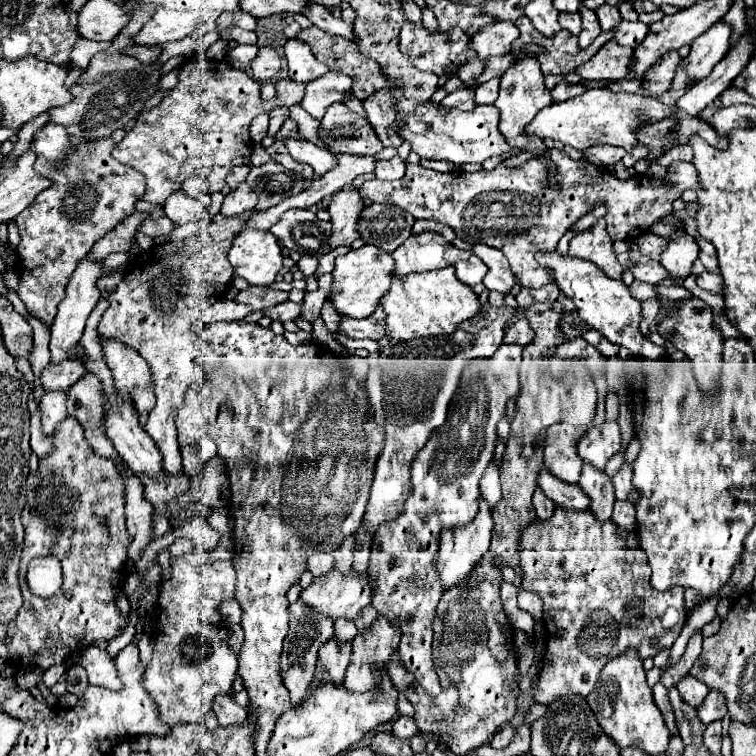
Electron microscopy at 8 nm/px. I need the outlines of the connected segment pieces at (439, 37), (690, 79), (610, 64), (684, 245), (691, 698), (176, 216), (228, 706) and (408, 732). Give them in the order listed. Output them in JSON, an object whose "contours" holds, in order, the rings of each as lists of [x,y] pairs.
{"contours":[[[[411,23],[403,25],[401,35],[399,35],[399,49],[419,67],[421,71],[431,71],[437,77],[447,77],[451,79],[457,71],[457,67],[465,65],[469,59],[473,59],[477,53],[469,47],[469,37],[461,29],[451,29],[449,33],[427,33],[425,27],[415,27]]],[[[717,21],[701,37],[697,37],[695,43],[691,45],[691,53],[685,59],[681,59],[677,67],[677,75],[671,83],[671,91],[689,89],[693,83],[705,79],[727,53],[729,35],[731,35],[731,27],[727,23]]],[[[607,41],[587,63],[577,67],[575,73],[585,81],[621,81],[629,73],[627,67],[631,57],[631,47],[621,47],[615,41]]],[[[691,235],[675,237],[671,239],[667,251],[661,255],[661,263],[663,267],[667,267],[667,271],[671,271],[671,275],[685,279],[687,275],[691,275],[693,261],[697,259],[697,255],[699,247]]],[[[687,675],[677,683],[677,689],[681,693],[681,697],[691,705],[691,707],[699,707],[703,703],[703,699],[709,693],[709,687],[703,685],[699,679]]],[[[175,191],[165,201],[163,211],[175,225],[183,225],[189,221],[199,221],[199,219],[209,219],[209,209],[199,199],[189,197],[185,191]]],[[[217,695],[213,699],[213,713],[219,719],[219,725],[235,725],[247,719],[247,709],[237,705],[231,695]]],[[[403,715],[393,721],[393,729],[391,729],[391,733],[393,733],[395,737],[399,737],[399,739],[409,739],[409,737],[413,737],[417,731],[419,731],[419,729],[417,729],[413,717],[403,717]]]]}

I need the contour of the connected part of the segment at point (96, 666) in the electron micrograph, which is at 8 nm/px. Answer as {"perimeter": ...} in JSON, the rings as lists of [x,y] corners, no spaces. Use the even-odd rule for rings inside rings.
{"perimeter":[[[87,647],[87,651],[81,653],[79,663],[85,667],[91,685],[99,685],[105,689],[115,689],[115,691],[123,687],[117,667],[113,659],[107,655],[107,651],[99,647]]]}

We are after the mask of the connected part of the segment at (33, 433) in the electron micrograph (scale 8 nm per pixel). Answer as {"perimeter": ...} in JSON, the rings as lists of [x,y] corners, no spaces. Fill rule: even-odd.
{"perimeter":[[[39,409],[30,417],[30,446],[39,459],[45,459],[53,451],[52,437],[41,430],[41,413]]]}

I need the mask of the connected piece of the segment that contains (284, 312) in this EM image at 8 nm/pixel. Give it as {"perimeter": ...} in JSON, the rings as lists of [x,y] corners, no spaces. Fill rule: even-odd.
{"perimeter":[[[285,301],[281,305],[275,305],[275,307],[269,307],[263,311],[265,317],[269,317],[271,321],[281,321],[281,323],[297,319],[299,313],[301,313],[301,305],[295,305],[291,301]]]}

